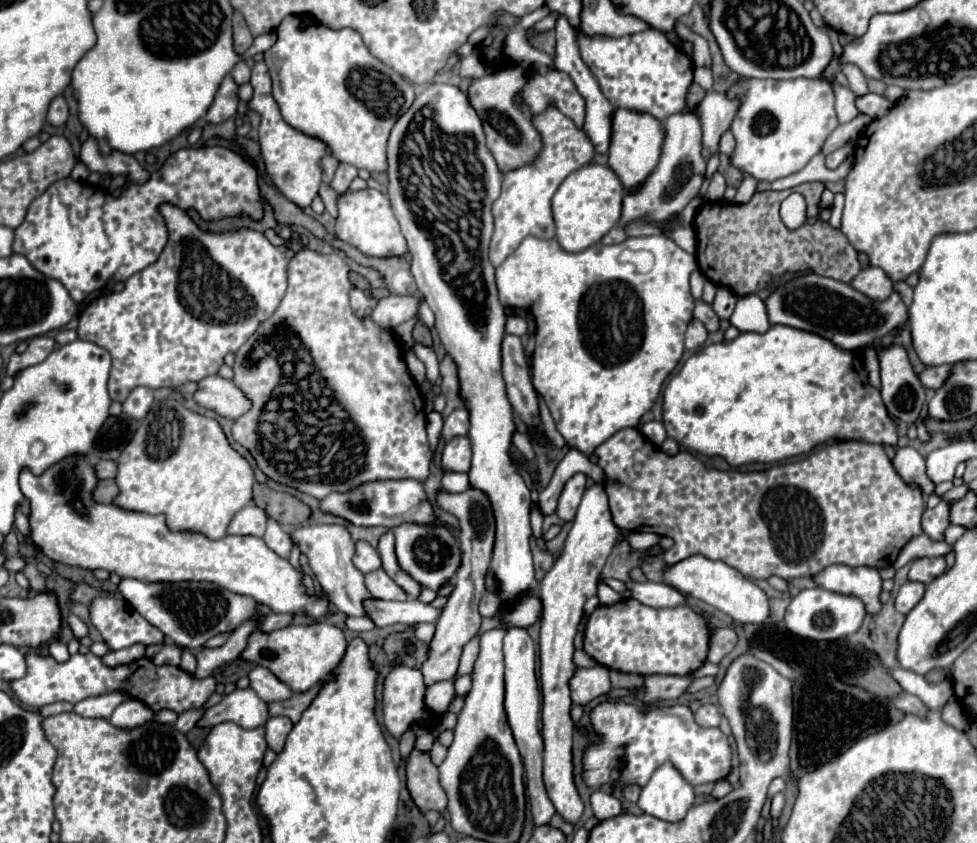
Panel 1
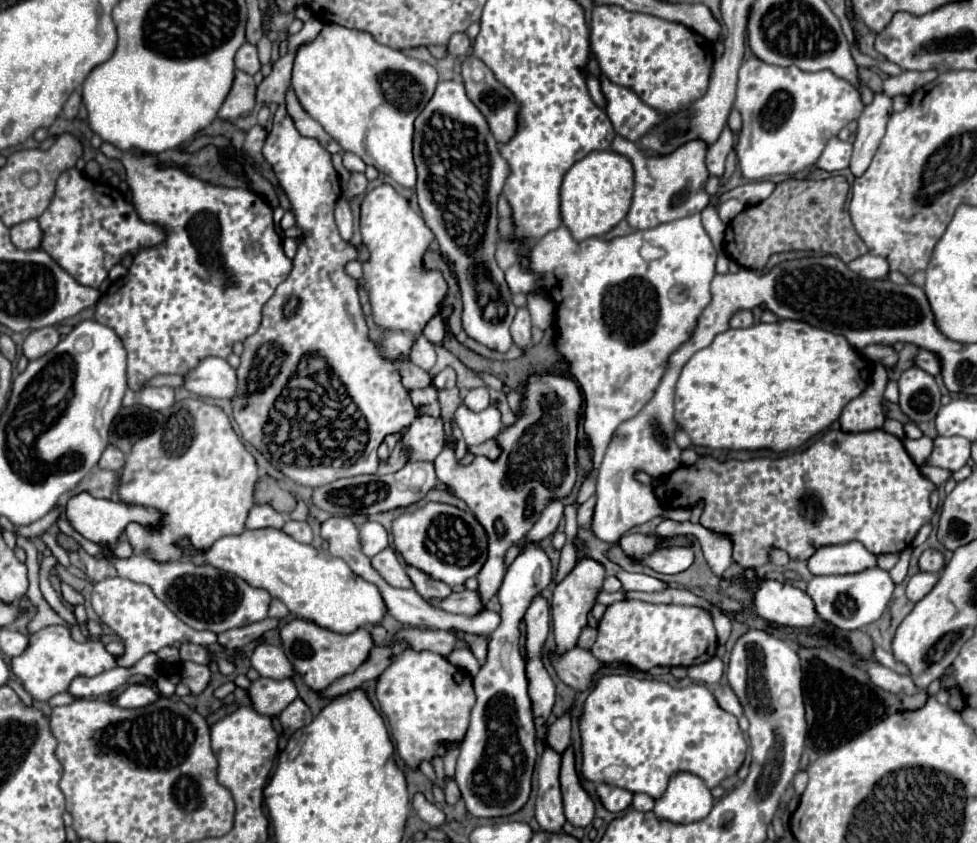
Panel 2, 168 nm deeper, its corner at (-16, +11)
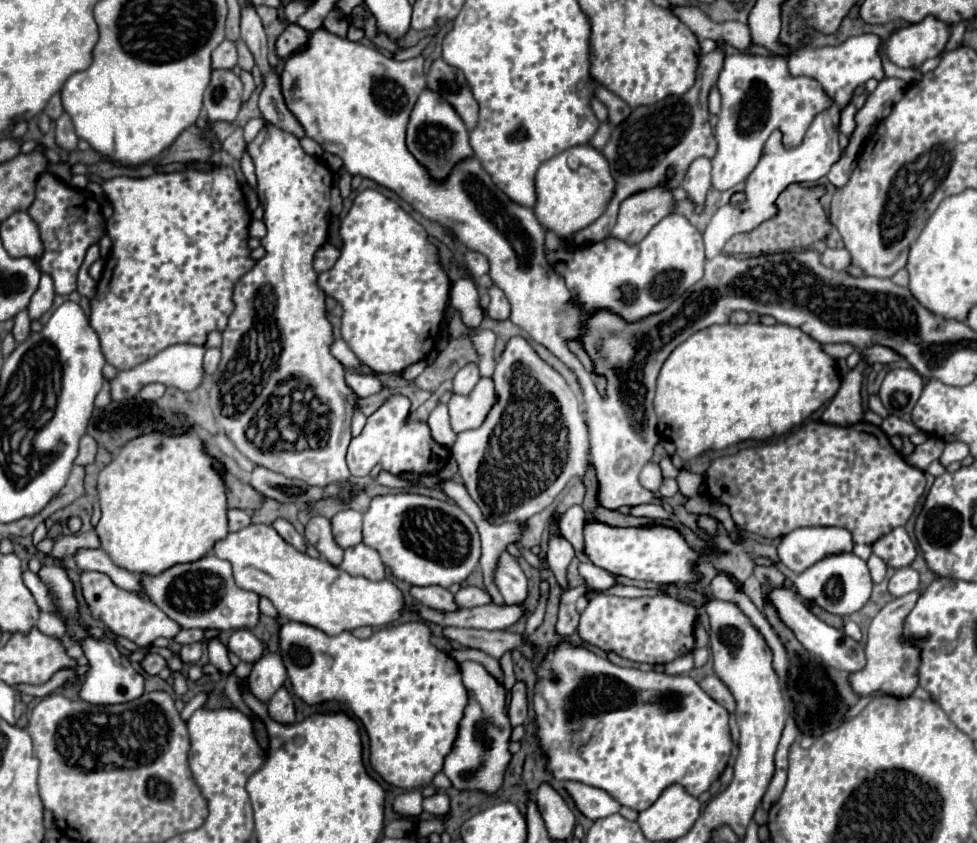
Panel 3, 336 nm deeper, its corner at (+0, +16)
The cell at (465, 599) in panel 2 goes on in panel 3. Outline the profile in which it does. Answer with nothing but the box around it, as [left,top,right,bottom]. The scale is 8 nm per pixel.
[454,586,492,608]

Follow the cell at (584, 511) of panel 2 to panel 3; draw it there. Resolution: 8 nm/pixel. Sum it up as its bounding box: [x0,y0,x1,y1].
[560,506,586,558]

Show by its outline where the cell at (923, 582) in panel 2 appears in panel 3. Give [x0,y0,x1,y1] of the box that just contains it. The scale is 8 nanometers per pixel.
[888,566,920,596]

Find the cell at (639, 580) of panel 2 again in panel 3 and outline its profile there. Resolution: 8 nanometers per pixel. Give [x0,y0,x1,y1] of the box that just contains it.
[578,562,616,592]

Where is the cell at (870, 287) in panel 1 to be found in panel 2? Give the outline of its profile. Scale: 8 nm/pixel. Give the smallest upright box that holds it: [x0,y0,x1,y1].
[848,255,890,279]

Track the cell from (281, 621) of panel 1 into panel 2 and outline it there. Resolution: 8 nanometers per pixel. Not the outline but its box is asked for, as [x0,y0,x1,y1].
[218,617,280,649]

